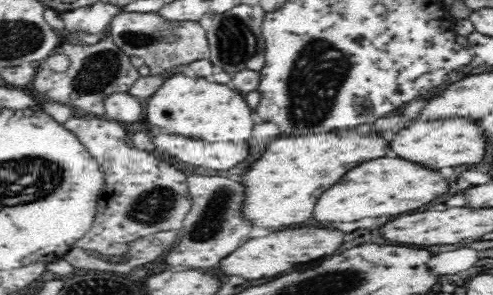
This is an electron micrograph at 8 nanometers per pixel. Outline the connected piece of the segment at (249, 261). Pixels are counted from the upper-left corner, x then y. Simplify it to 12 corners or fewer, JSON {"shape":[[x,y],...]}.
{"shape":[[278,229],[220,263],[224,275],[264,279],[330,255],[344,233]]}

